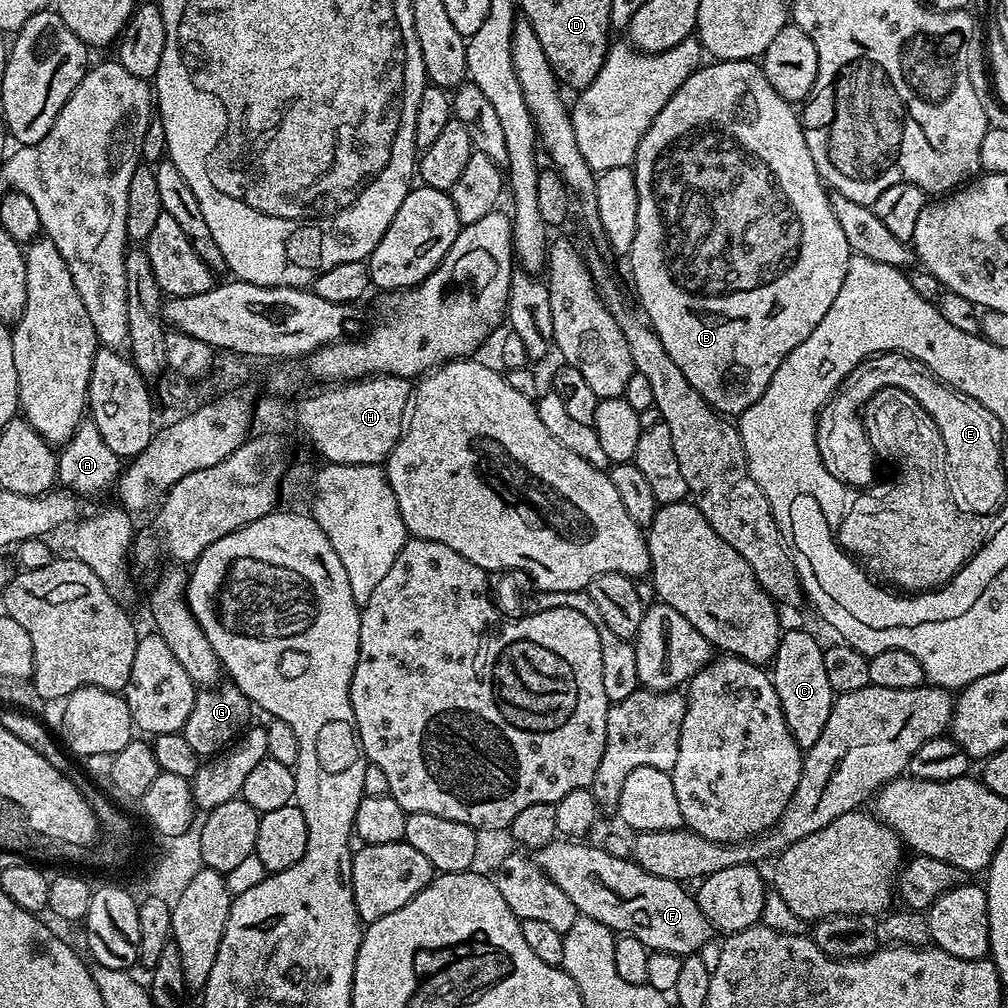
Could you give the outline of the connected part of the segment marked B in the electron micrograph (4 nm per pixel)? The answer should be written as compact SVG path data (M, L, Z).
M716 60L705 63L694 74L690 74L690 78L686 78L686 82L682 82L682 86L678 86L678 90L672 95L670 102L666 102L666 106L662 106L662 110L658 110L658 118L654 118L654 122L651 122L649 129L642 135L641 142L638 143L634 161L636 185L638 186L638 231L634 233L634 246L628 252L626 263L632 267L632 284L636 287L636 296L640 299L641 306L644 307L643 315L646 317L647 323L651 324L652 329L658 334L662 346L666 346L666 354L670 354L670 358L674 358L674 366L678 366L678 370L682 370L682 374L686 374L686 382L690 382L690 386L694 386L694 390L698 390L698 394L702 394L702 398L713 410L728 418L739 417L741 412L754 406L754 402L758 402L758 398L762 398L766 386L770 386L770 378L774 378L774 370L778 370L778 366L782 366L782 358L786 358L786 354L790 354L790 350L794 350L794 346L798 346L802 342L806 342L806 338L810 338L814 326L818 326L818 322L822 322L826 310L830 310L830 306L834 303L838 289L846 278L848 261L854 255L848 248L846 237L838 224L838 219L834 216L834 210L831 209L829 189L820 179L818 170L814 166L814 158L810 158L810 148L806 146L800 116L797 109L795 112L792 108L795 107L790 101L782 98L778 94L778 90L774 90L774 86L770 86L763 67L756 60Z

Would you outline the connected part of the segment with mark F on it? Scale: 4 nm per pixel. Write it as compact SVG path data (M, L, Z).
M557 838L534 852L537 867L574 902L580 916L602 922L602 926L617 934L625 932L652 952L669 952L683 958L704 950L714 933L714 925L702 914L695 895L687 892L681 881L658 878L658 874L642 870L635 860L623 860L607 852L604 846L588 843L592 842Z

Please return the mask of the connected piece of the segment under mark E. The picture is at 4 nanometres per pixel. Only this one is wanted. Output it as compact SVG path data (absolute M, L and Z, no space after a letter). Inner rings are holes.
M879 352L877 356L869 356L832 393L831 400L821 408L820 415L816 417L819 467L824 467L838 483L849 484L855 490L867 490L877 483L878 457L870 446L870 438L864 432L862 413L865 402L883 388L906 390L906 394L915 398L922 410L926 410L926 414L934 418L934 426L938 426L942 442L946 442L948 485L958 510L970 515L992 514L993 506L972 504L972 468L978 467L980 460L987 461L998 451L1004 433L1000 429L1000 419L990 414L990 410L986 410L982 402L941 382L927 366L914 357L907 356L905 352Z

